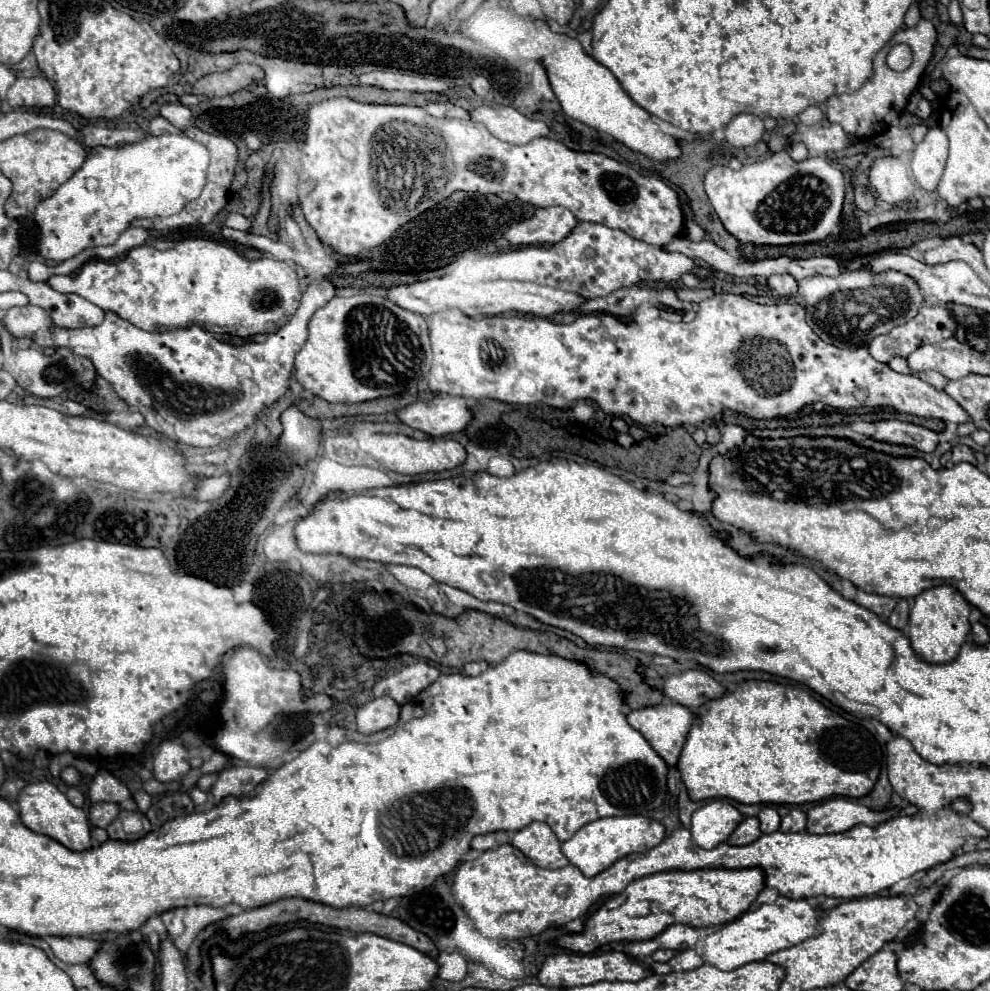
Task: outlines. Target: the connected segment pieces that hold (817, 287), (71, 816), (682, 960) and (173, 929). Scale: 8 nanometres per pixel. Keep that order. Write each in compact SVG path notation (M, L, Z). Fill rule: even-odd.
M855 270L845 272L837 278L817 274L799 280L797 296L803 300L807 324L811 326L811 330L827 344L849 350L867 346L875 336L885 334L899 324L905 324L917 314L919 306L923 304L923 296L915 280L895 270L879 274Z
M35 782L29 783L17 796L17 804L19 804L19 814L21 820L27 828L31 828L33 832L45 834L55 838L57 842L61 842L63 846L67 846L69 850L87 850L91 848L91 836L89 836L89 820L85 810L73 806L67 796L51 782Z
M685 950L679 952L673 960L661 964L661 962L651 962L649 968L655 974L669 974L669 972L687 972L687 970L695 970L703 966L703 958L695 952L695 950Z
M175 908L175 910L169 910L169 912L161 914L161 920L163 920L165 930L167 930L171 940L175 940L177 936L183 934L183 930L185 930L183 916L185 916L185 908Z

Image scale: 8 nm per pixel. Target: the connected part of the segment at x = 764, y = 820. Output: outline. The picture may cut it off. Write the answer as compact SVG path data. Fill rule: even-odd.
M769 806L763 808L757 818L759 818L759 824L761 824L761 832L769 834L769 832L777 832L779 830L781 818L779 818L779 814L777 814L775 808L769 808Z

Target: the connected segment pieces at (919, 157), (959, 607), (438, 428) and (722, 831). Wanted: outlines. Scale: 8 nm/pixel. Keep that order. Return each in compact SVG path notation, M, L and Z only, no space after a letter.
M931 128L925 134L925 140L915 146L911 156L911 170L919 186L927 192L933 192L943 176L947 162L949 142L941 128Z
M935 586L921 592L909 614L909 640L917 656L931 664L945 664L957 658L961 644L971 630L969 622L971 606L963 594L953 586Z
M435 396L431 400L419 400L399 412L401 422L435 438L465 430L471 418L471 408L467 406L465 398L459 396Z
M715 799L693 812L691 818L691 840L701 848L715 848L727 842L731 832L741 822L741 814L726 799Z

